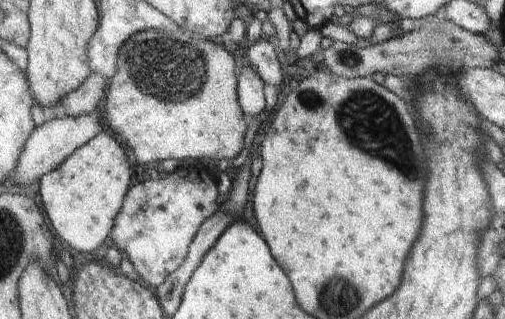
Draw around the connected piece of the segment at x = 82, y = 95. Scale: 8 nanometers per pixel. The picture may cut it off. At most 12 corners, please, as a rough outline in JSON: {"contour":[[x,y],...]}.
{"contour":[[94,71],[48,116],[80,117],[100,110],[109,79]]}

